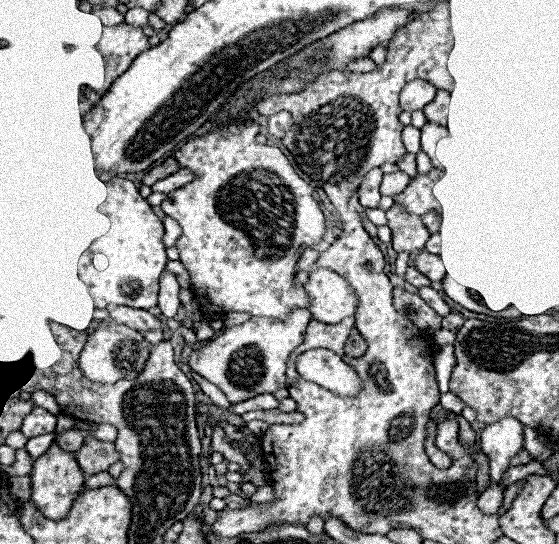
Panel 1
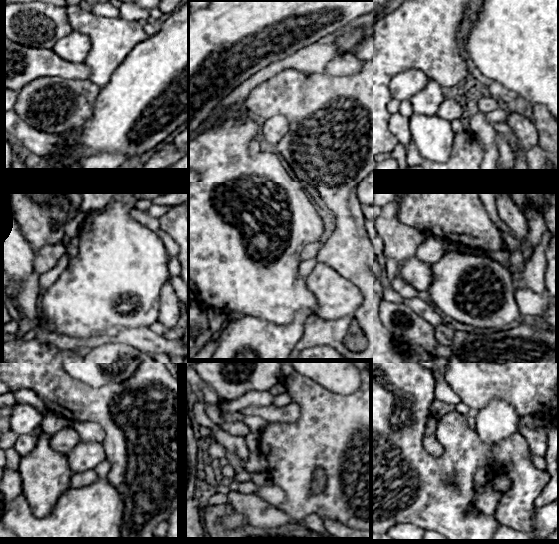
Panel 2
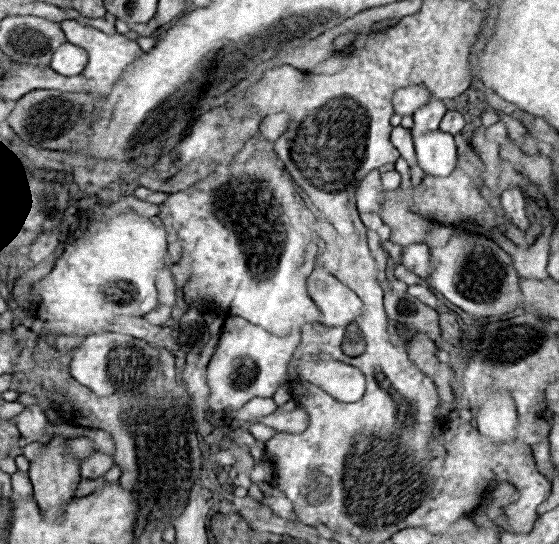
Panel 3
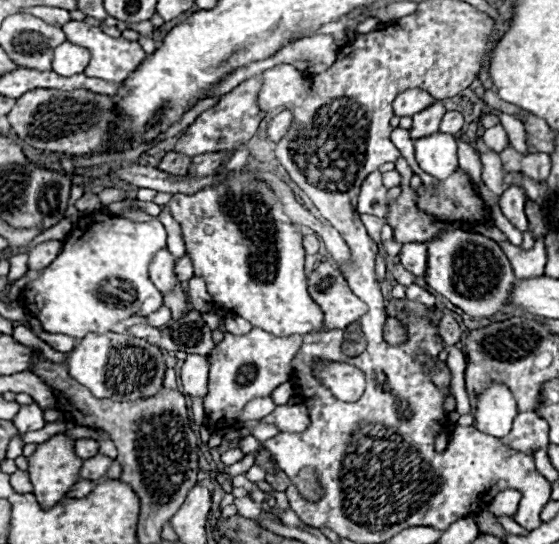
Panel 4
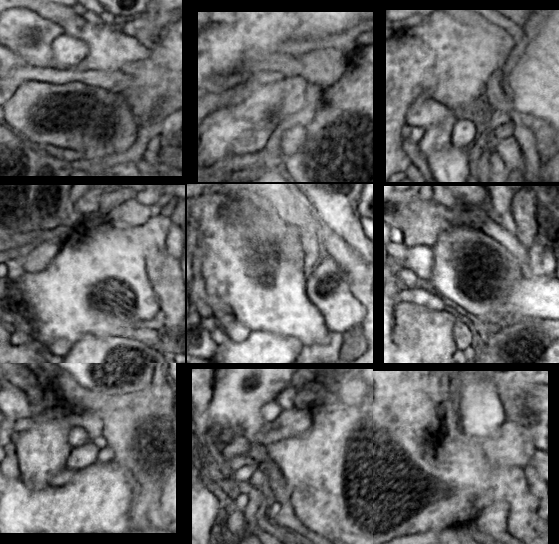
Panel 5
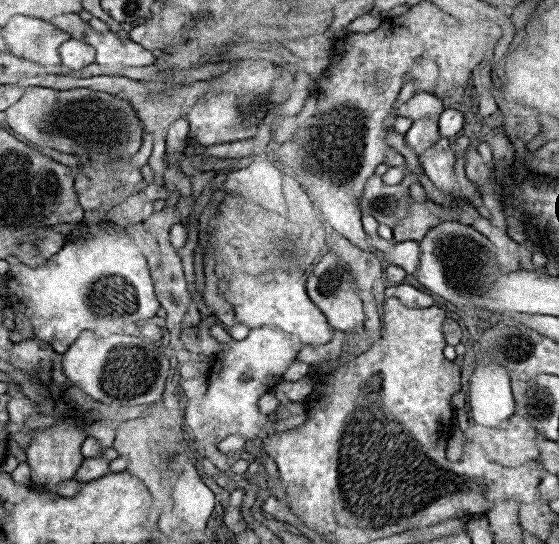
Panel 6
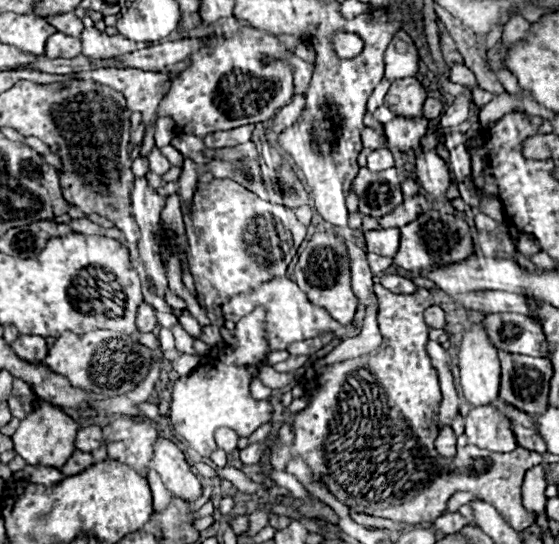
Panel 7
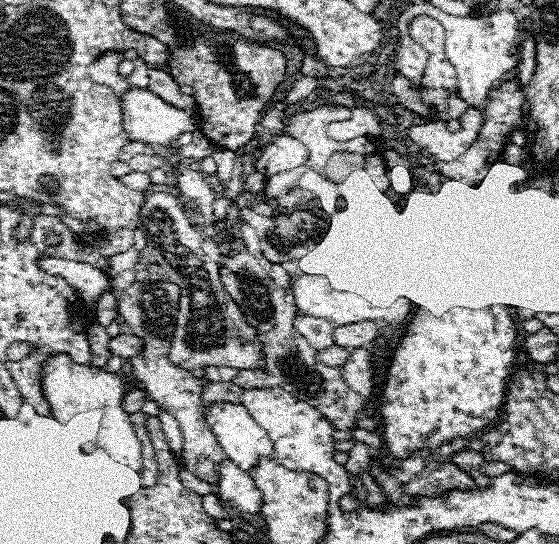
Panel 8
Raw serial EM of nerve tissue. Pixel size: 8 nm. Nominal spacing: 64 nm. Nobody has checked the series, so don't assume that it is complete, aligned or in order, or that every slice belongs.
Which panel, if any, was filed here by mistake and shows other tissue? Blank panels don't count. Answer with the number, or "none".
8

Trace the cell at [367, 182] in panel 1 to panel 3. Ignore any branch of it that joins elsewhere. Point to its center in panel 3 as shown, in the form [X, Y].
[370, 200]

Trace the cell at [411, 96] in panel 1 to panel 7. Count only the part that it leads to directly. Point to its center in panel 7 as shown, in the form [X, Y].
[406, 97]

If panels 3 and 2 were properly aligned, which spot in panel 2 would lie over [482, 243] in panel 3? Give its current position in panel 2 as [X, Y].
[477, 255]

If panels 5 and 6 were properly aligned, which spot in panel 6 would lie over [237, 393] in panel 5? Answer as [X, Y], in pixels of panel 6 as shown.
[232, 387]

